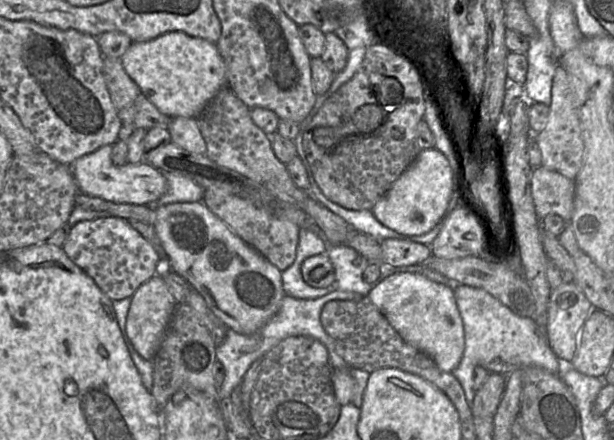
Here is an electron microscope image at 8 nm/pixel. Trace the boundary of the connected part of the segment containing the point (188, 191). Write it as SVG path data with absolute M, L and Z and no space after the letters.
M162 172L167 181L165 194L154 203L149 203L151 209L171 203L192 203L202 202L205 189L191 179L173 174Z

